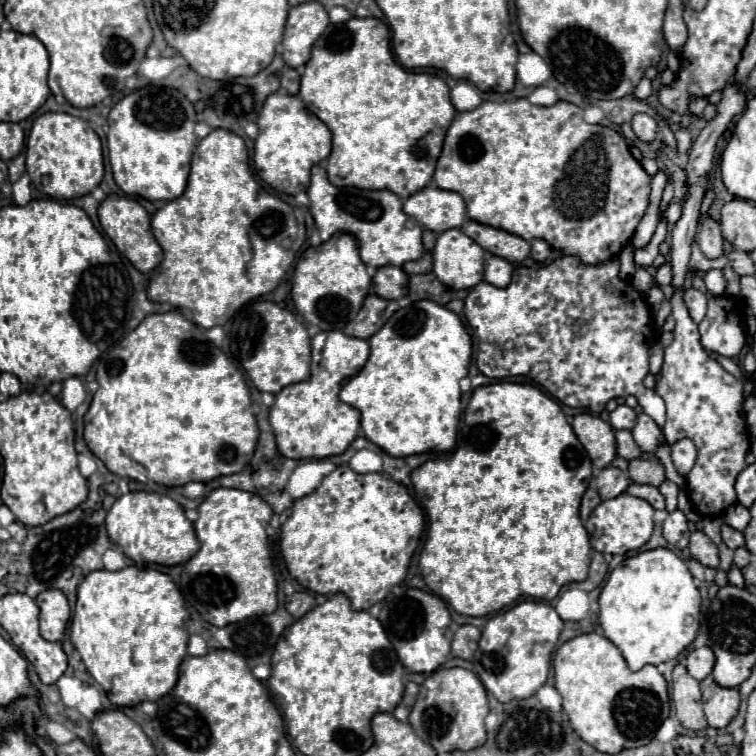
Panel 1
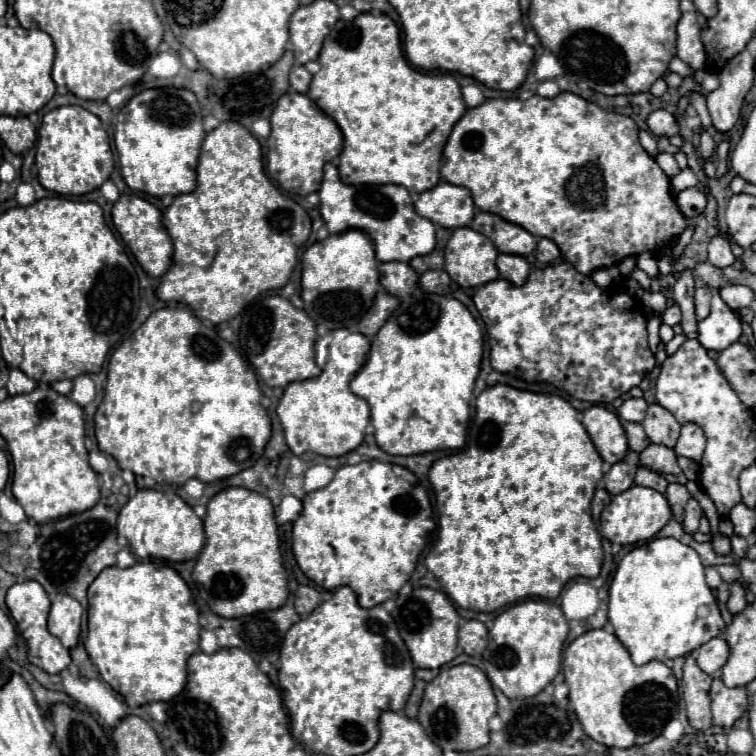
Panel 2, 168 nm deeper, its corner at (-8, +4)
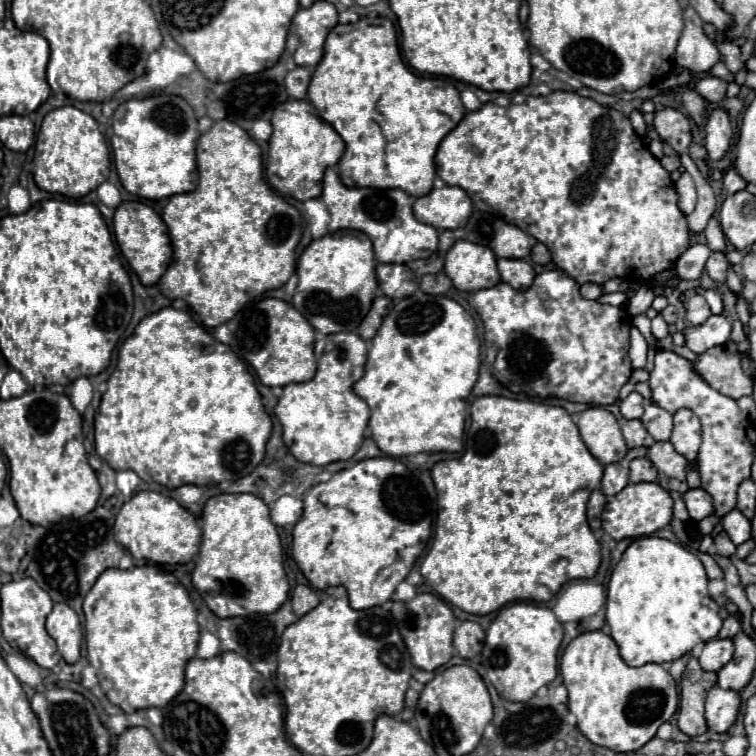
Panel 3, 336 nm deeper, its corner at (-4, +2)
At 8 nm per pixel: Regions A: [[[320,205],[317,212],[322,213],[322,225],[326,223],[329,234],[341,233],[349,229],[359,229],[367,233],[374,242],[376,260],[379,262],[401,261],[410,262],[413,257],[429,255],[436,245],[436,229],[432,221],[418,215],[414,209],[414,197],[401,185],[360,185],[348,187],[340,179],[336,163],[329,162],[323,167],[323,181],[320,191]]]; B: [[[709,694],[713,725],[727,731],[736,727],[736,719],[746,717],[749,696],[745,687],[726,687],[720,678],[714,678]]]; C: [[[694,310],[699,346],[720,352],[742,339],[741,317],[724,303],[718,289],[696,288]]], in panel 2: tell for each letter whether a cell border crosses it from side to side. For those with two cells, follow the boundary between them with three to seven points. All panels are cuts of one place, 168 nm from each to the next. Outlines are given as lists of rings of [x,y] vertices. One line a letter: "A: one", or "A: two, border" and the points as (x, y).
A: one
B: one
C: two, border (713, 289), (709, 313), (698, 321)

